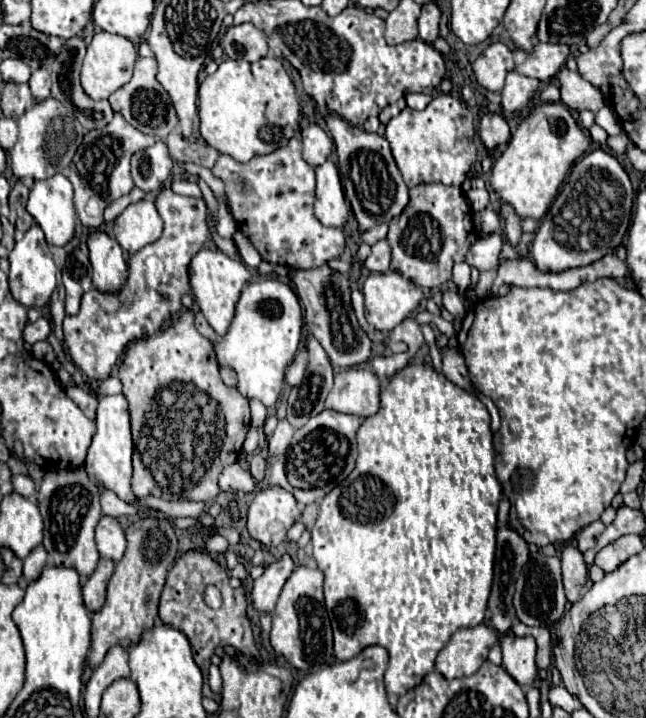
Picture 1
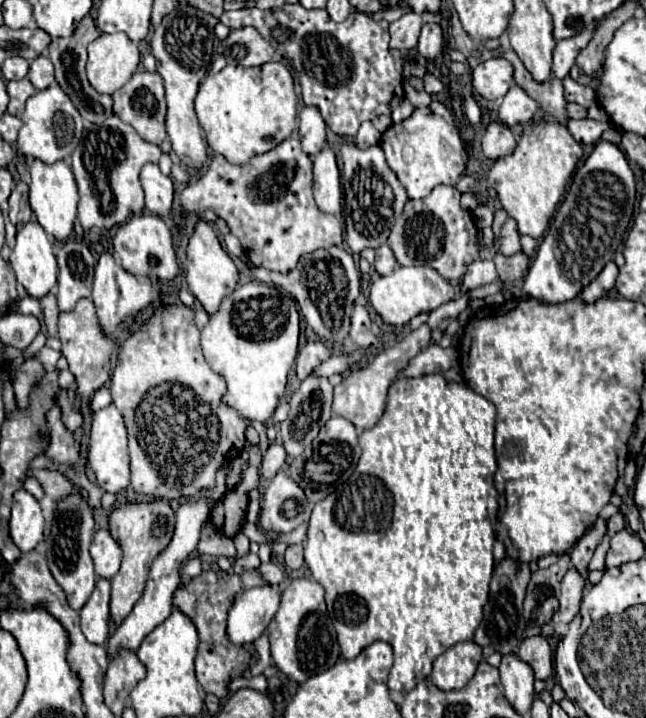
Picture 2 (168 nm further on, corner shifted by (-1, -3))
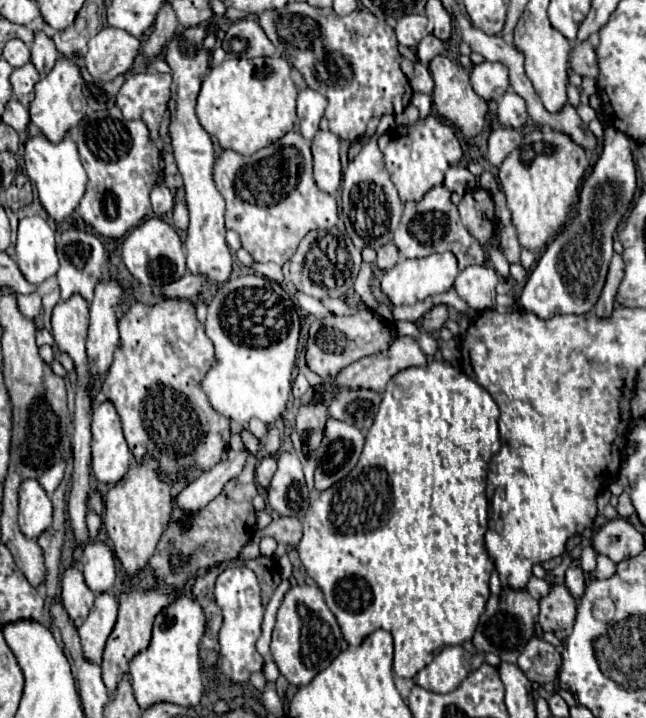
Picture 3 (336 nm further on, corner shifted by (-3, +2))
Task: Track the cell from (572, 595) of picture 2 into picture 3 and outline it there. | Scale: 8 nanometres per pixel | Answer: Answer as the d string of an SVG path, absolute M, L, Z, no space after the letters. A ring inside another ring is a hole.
M556 586L548 596L540 600L538 624L544 632L570 630L576 618L576 600L568 594L566 586Z

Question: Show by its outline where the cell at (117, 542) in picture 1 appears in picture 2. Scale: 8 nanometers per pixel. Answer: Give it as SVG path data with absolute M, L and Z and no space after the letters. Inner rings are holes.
M108 529L96 531L94 541L92 541L92 547L90 547L90 555L94 559L96 575L98 577L112 579L118 573L120 559L122 559L122 549L114 541L114 537L110 535Z

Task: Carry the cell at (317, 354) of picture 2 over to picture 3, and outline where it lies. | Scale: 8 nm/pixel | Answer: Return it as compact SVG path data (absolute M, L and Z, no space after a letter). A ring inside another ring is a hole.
M348 292L344 302L354 306L354 314L346 316L346 320L342 316L330 314L324 316L322 320L316 320L310 326L310 338L306 342L306 364L312 372L316 372L322 378L336 376L352 362L376 352L384 352L384 348L388 348L394 342L394 334L392 334L394 328L386 324L376 312L366 308L356 292Z

